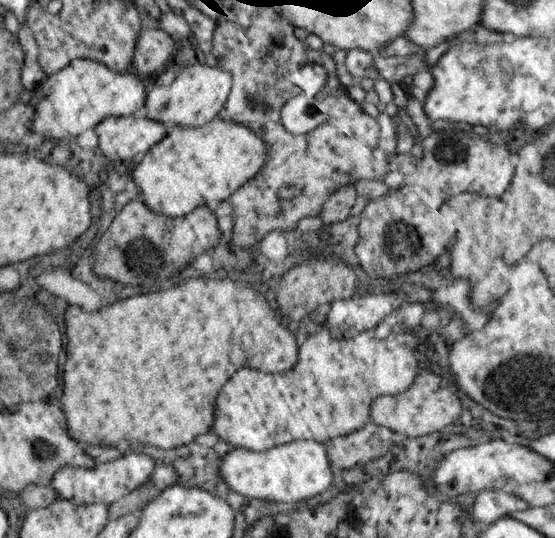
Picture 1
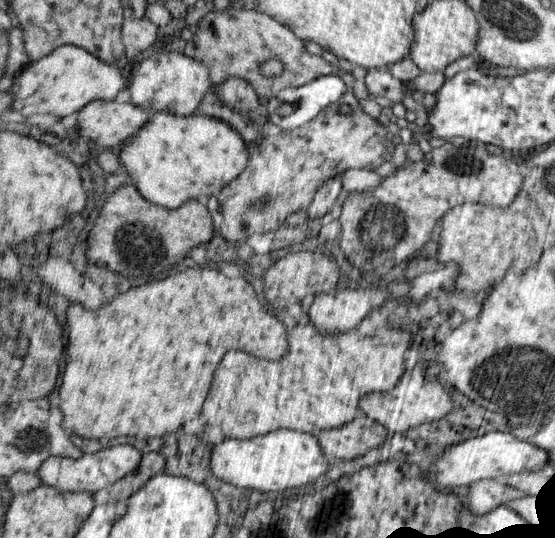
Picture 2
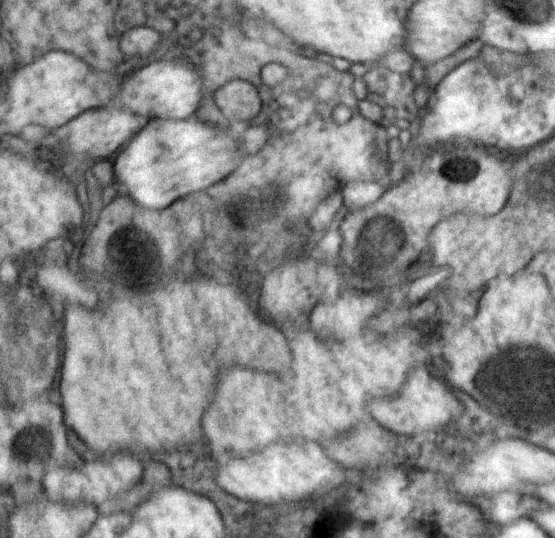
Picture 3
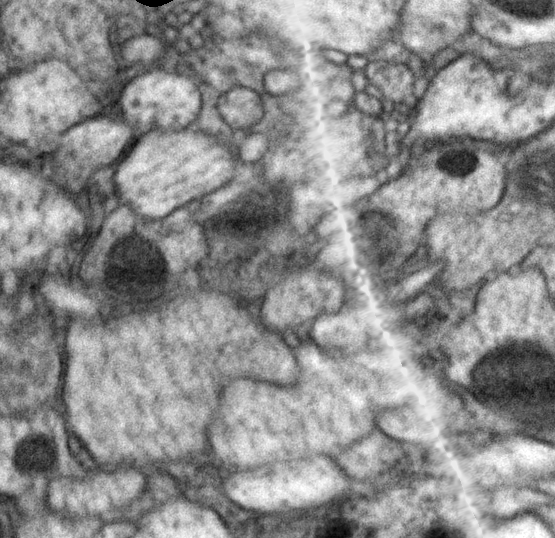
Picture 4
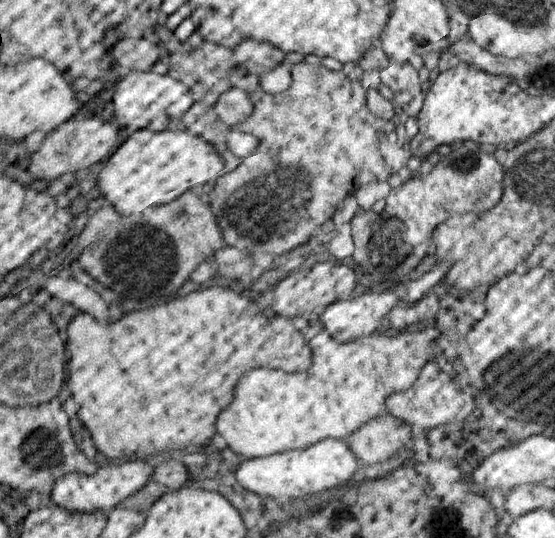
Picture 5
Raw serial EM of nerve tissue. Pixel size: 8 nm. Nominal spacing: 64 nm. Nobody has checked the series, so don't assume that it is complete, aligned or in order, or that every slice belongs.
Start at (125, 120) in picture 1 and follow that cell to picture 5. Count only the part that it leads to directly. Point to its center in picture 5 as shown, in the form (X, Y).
(77, 145)

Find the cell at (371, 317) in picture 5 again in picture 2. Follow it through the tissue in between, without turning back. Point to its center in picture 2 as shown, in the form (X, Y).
(341, 314)

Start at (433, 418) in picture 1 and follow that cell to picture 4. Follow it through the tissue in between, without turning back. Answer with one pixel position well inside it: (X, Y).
(408, 424)

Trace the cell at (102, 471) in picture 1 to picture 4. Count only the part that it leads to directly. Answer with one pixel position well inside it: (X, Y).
(108, 491)

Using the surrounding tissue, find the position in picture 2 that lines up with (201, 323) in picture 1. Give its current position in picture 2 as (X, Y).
(196, 302)

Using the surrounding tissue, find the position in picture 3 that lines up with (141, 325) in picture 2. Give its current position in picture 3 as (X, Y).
(134, 327)

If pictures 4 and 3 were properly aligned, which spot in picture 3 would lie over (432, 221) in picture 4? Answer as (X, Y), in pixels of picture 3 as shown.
(434, 228)

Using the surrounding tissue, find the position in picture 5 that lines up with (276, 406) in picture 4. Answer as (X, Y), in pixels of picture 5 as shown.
(282, 390)

